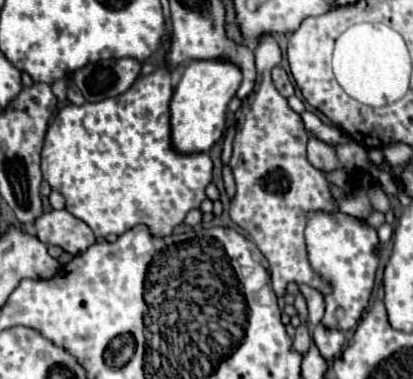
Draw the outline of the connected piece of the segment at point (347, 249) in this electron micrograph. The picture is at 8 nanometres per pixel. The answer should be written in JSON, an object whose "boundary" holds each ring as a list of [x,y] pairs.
{"boundary":[[[310,212],[308,214],[308,226],[306,226],[306,248],[308,248],[308,260],[312,268],[332,284],[332,294],[326,298],[326,314],[322,318],[322,324],[326,328],[336,330],[350,330],[354,328],[364,308],[368,306],[372,288],[374,288],[374,274],[378,270],[378,256],[374,254],[374,248],[378,246],[376,230],[370,228],[364,220],[352,218],[342,212],[324,214],[324,212]]]}

